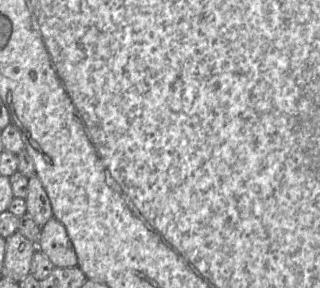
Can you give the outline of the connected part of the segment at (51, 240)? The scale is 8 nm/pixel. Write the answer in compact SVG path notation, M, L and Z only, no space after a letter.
M53 217L40 228L37 248L55 267L78 266L76 252L65 227Z

